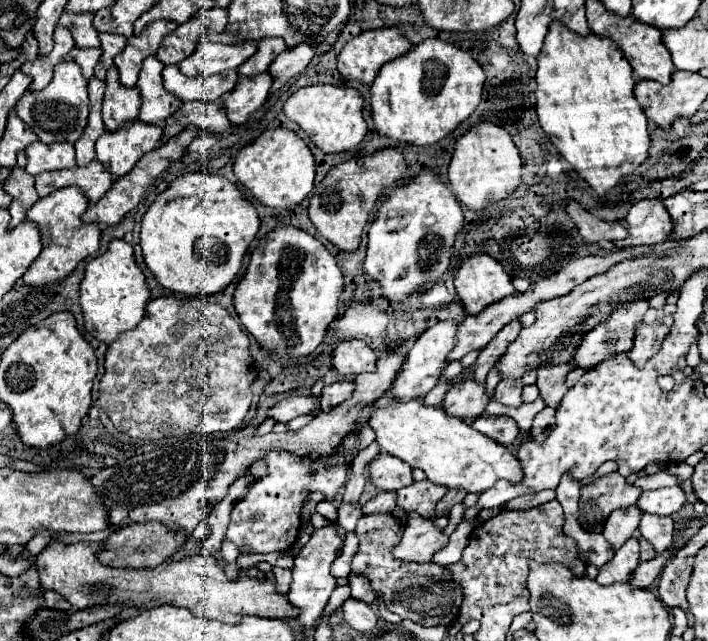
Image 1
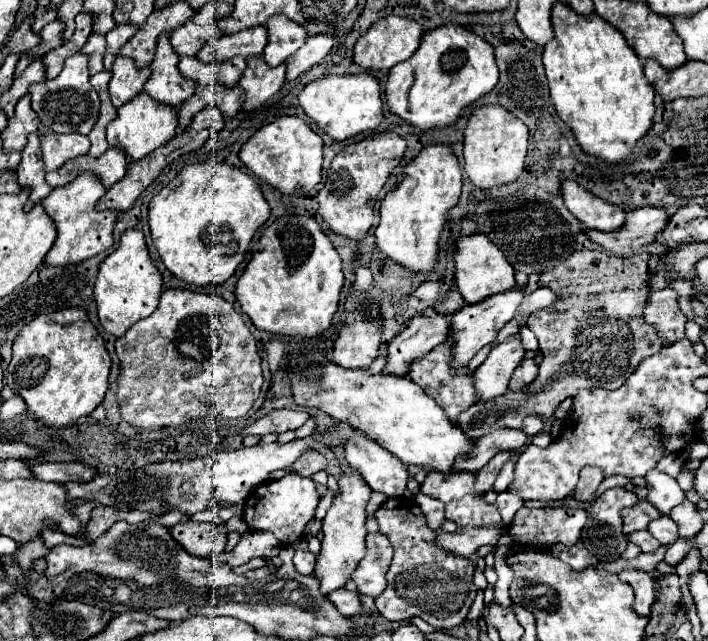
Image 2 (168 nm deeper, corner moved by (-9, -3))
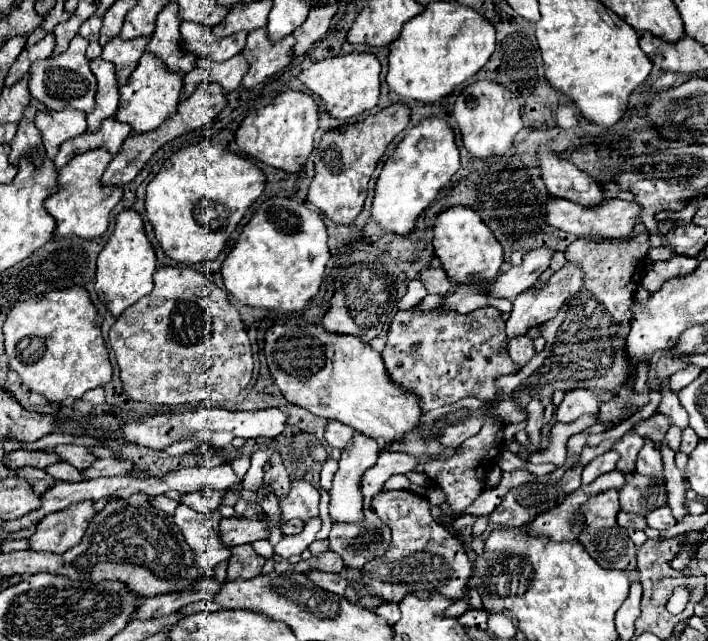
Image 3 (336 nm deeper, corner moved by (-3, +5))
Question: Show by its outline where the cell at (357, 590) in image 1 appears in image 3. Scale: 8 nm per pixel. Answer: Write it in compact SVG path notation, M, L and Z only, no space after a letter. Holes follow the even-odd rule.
M364 507L364 521L362 523L354 523L354 525L348 525L348 527L332 525L328 541L330 541L330 549L336 551L344 559L346 567L360 571L360 569L364 569L364 565L370 559L376 559L376 557L380 557L380 555L384 555L388 551L390 529L388 529L386 523L382 523L378 519L378 515L374 515L374 511L370 507Z

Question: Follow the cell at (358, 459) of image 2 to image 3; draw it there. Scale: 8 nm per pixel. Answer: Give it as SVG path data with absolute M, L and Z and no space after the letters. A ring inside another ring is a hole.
M330 421L328 427L326 427L326 441L330 443L330 447L336 447L336 449L344 449L346 443L350 443L354 435L354 429L352 427L344 427L344 423L336 423L336 421Z

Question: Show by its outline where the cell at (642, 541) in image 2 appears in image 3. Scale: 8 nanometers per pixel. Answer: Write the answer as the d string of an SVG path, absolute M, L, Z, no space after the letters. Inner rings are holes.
M624 511L618 513L618 525L624 527L624 529L640 529L644 531L648 525L646 525L646 519L644 517L638 517L638 515L628 515Z

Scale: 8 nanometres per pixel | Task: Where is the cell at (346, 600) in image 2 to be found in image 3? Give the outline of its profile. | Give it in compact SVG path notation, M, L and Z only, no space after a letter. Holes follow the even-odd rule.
M310 571L308 577L322 589L336 593L336 595L344 595L348 581L342 579L338 573L324 573L324 571Z

